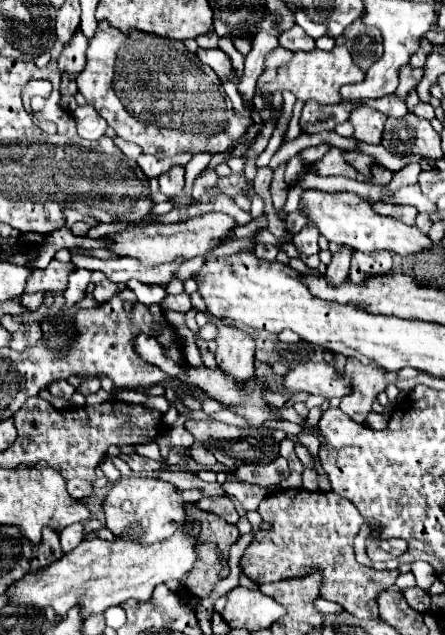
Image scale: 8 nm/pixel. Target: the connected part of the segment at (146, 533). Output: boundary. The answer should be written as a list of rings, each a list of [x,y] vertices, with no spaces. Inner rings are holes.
[[[144,477],[118,479],[104,501],[106,527],[116,537],[126,535],[128,539],[140,539],[140,543],[154,543],[160,539],[168,539],[168,535],[172,535],[172,531],[186,521],[184,505],[186,503],[182,495],[166,481]]]

